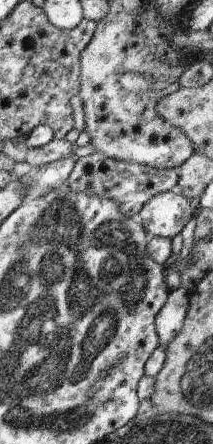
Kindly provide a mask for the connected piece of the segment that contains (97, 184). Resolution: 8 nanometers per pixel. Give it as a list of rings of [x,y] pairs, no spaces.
[[[103,153],[76,158],[71,174],[68,176],[68,187],[76,195],[89,194],[102,199],[114,201],[119,212],[136,218],[141,207],[156,194],[170,191],[178,184],[179,168],[158,169],[149,165],[120,161],[105,157]]]

